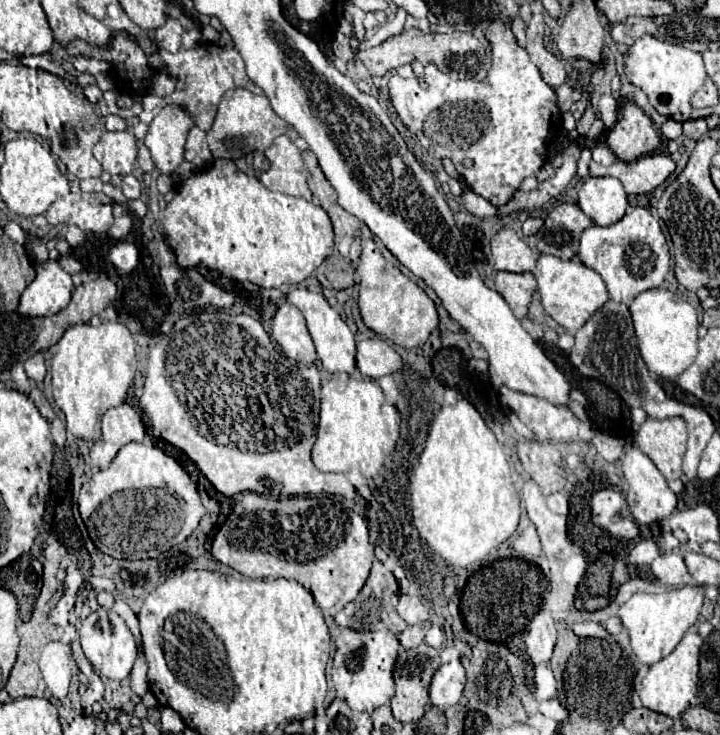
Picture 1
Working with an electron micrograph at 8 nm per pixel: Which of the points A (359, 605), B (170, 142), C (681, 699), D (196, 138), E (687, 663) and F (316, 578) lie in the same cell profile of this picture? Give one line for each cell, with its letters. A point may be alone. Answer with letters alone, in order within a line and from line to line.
A
B
C E
D
F

